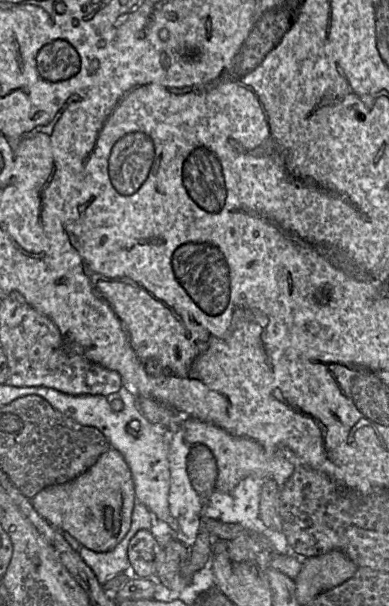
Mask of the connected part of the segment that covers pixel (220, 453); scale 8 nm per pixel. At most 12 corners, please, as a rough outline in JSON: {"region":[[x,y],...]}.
{"region":[[183,417],[185,444],[209,450],[214,489],[248,476],[279,488],[295,466],[255,440]]}

